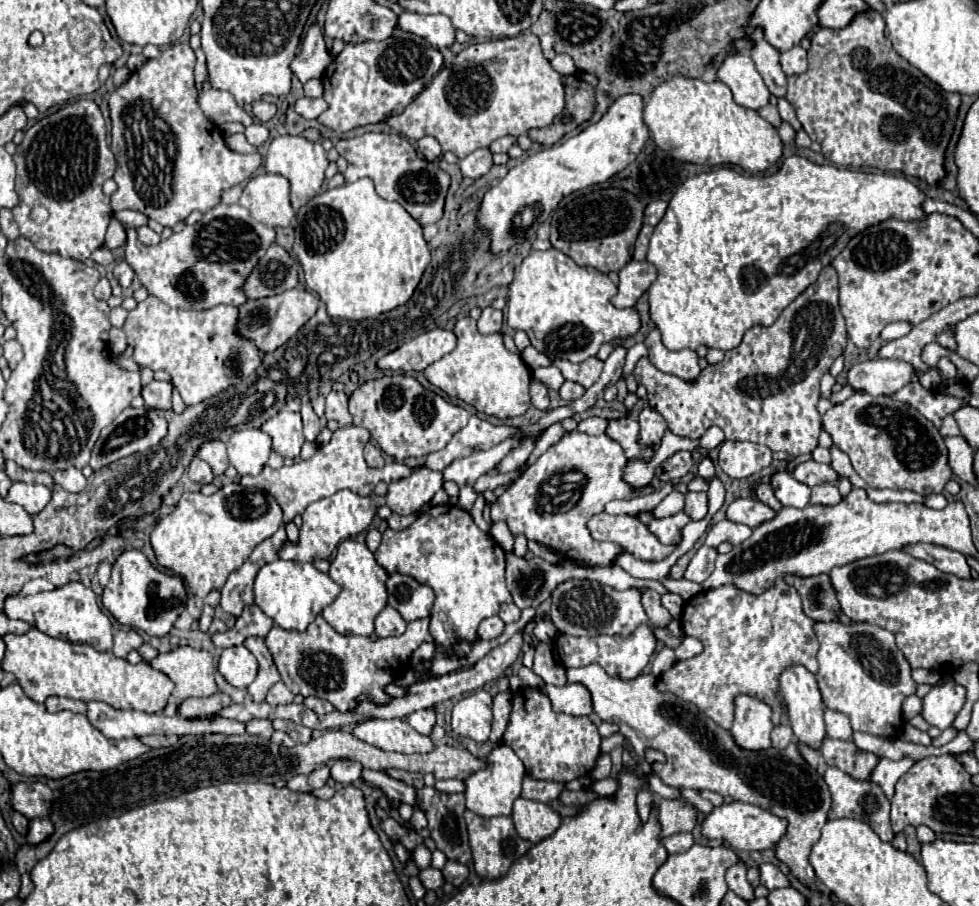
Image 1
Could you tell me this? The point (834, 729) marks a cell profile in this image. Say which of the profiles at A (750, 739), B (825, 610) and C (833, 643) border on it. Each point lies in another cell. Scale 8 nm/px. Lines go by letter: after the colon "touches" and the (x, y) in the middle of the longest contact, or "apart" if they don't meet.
A: apart
B: apart
C: touches (843, 714)

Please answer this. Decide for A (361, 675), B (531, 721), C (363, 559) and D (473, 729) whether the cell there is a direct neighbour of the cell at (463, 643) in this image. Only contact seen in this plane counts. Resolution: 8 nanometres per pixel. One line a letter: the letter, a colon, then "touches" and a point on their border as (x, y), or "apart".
A: touches (428, 631)
B: apart
C: touches (380, 564)
D: apart

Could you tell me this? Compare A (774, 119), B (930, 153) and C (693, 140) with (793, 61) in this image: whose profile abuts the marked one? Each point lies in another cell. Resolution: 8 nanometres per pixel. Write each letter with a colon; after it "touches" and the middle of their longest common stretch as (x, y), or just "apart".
A: apart
B: touches (805, 69)
C: apart

